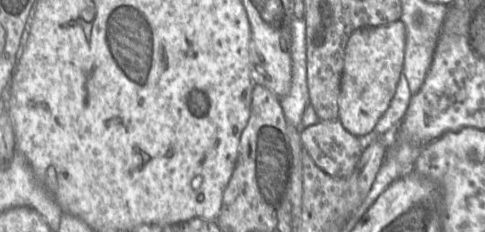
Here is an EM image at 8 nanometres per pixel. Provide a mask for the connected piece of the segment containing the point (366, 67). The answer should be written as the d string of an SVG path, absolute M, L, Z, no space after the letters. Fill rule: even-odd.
M401 20L352 33L346 50L341 78L338 120L352 135L369 134L388 109L403 71L406 28Z

